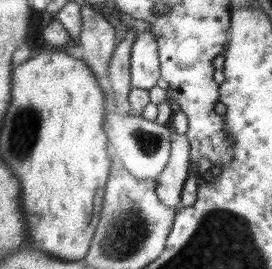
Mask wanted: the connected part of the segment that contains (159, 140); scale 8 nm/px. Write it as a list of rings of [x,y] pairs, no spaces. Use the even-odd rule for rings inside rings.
[[[105,112],[103,131],[115,150],[121,164],[136,179],[156,181],[169,160],[171,153],[171,126],[161,125],[156,121],[147,121],[145,117],[121,115],[117,112]]]

